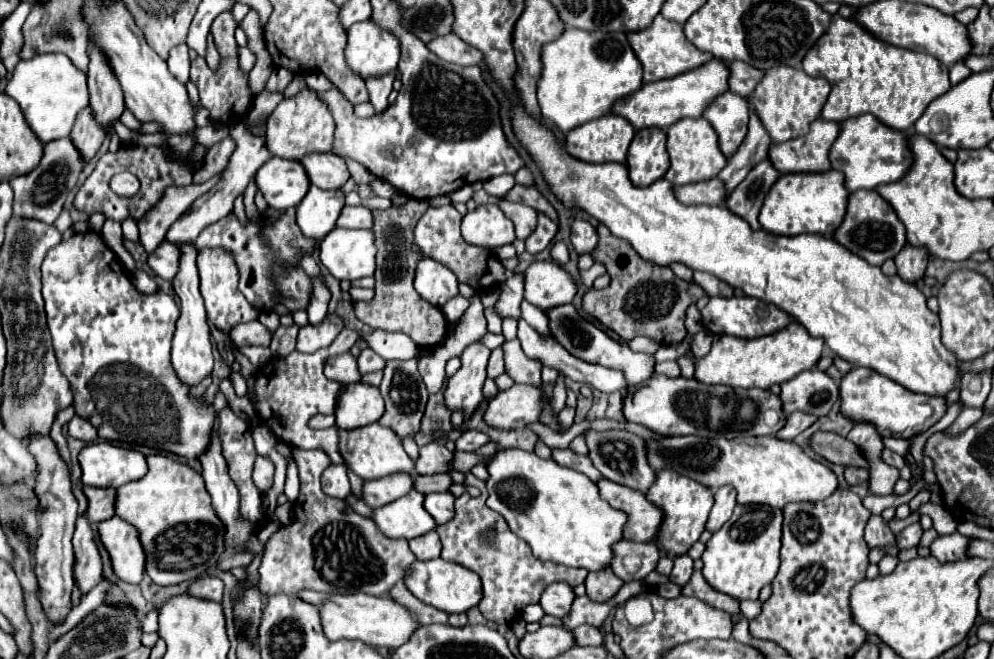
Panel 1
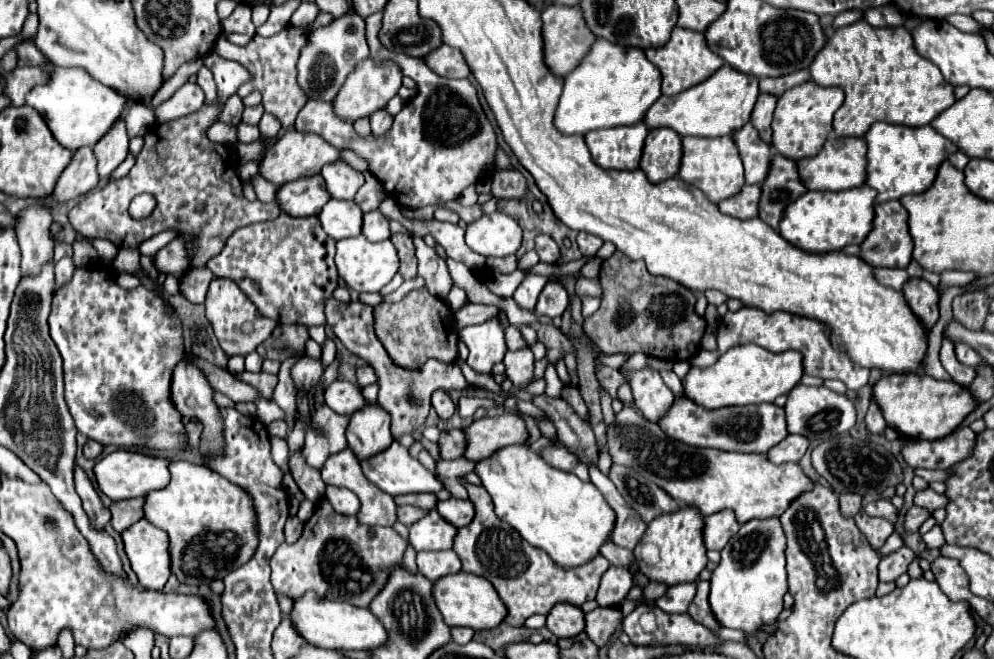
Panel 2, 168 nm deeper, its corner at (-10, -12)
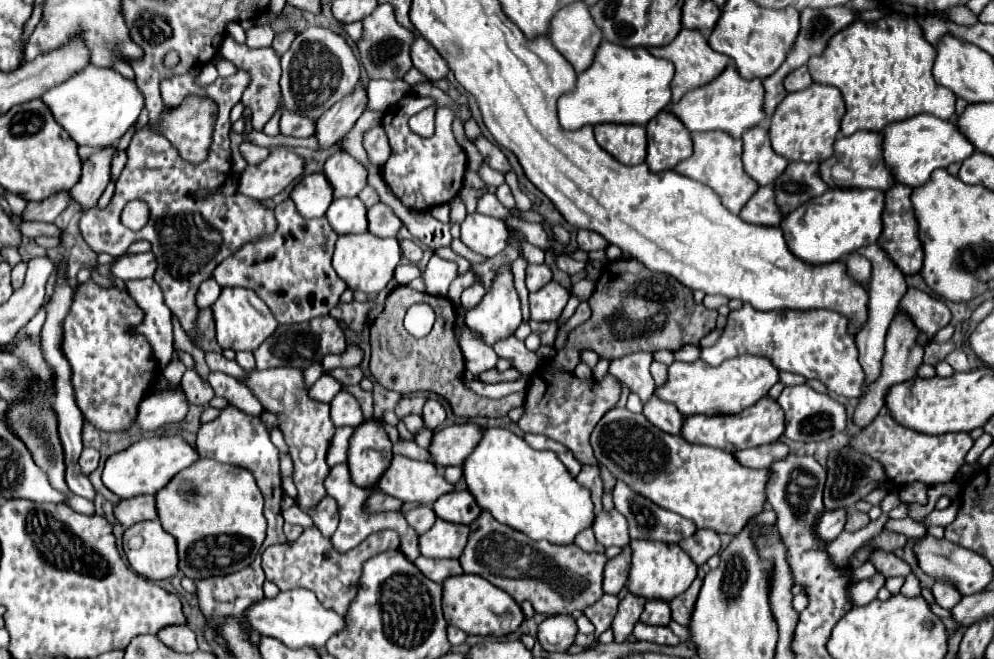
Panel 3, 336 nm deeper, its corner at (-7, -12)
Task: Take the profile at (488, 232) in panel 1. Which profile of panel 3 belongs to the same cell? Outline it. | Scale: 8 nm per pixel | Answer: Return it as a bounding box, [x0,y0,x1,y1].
[461,212,509,258]

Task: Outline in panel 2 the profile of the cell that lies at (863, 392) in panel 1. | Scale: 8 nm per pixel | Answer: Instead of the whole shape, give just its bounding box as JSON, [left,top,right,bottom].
[872,374,976,440]

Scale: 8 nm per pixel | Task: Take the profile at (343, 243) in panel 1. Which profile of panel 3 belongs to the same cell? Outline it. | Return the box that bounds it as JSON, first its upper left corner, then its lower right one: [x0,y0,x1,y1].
[333,232,401,294]

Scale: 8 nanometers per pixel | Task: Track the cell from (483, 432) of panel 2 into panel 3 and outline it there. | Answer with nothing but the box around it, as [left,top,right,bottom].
[429,424,483,466]

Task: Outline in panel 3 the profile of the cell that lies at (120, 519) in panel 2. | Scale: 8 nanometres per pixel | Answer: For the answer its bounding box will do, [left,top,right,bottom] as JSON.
[113,496,157,528]

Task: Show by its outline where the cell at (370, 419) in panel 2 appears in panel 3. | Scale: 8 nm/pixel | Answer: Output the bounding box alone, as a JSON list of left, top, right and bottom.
[349,418,393,486]

